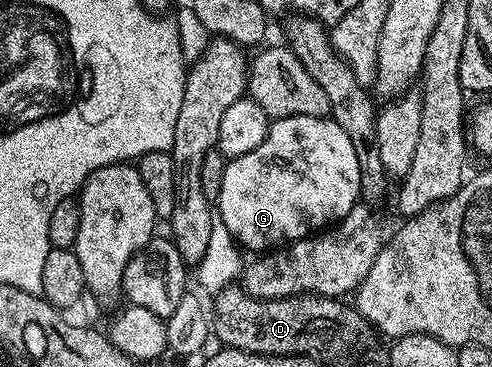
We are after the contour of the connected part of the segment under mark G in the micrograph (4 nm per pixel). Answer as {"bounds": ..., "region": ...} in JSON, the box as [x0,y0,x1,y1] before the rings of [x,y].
{"bounds":[216,116,361,254],"region":[[[289,116],[271,123],[269,134],[264,138],[264,142],[260,142],[260,146],[256,146],[256,150],[252,150],[243,156],[235,156],[227,163],[224,170],[224,186],[220,186],[220,194],[216,201],[216,216],[217,219],[224,222],[224,226],[228,226],[228,230],[243,249],[251,248],[251,253],[262,254],[275,246],[302,240],[304,237],[317,233],[327,226],[337,224],[339,220],[344,219],[354,209],[355,204],[359,203],[361,194],[360,162],[356,162],[356,150],[352,150],[352,142],[348,138],[348,134],[344,134],[344,130],[340,130],[340,126],[332,118],[324,116]]]}

